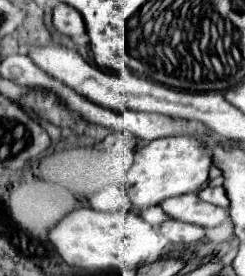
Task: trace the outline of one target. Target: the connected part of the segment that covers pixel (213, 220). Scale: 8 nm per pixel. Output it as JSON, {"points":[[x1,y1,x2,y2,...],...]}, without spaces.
{"points":[[182,194,174,198,166,198,160,202,162,210,180,222,190,222,202,228,220,226,226,220,226,210,220,206,212,206,204,200,200,200,196,194]]}

